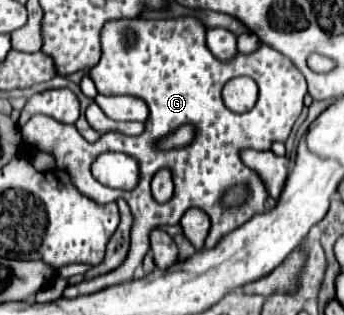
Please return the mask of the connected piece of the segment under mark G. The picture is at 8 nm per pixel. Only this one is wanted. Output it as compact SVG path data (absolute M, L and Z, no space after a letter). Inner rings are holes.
M180 16L172 20L110 20L100 32L100 44L102 58L90 70L90 78L94 80L100 94L128 94L142 98L148 106L144 132L139 136L108 132L100 134L100 138L90 144L78 134L74 126L64 126L48 116L34 116L28 122L28 128L22 128L22 138L28 144L38 146L38 150L54 154L56 166L70 172L76 188L82 194L98 204L108 204L124 198L134 216L132 246L124 264L104 276L96 276L94 280L84 280L80 284L68 286L64 290L64 298L92 294L102 288L132 280L136 268L142 264L142 258L148 252L150 230L156 226L178 224L186 208L200 208L210 216L212 228L204 244L208 249L214 248L222 236L248 222L254 214L264 212L264 200L268 198L268 192L260 178L250 168L240 164L240 150L270 150L272 142L284 142L304 108L306 96L304 74L292 64L292 60L266 44L262 44L248 56L238 54L232 62L220 62L218 58L214 58L206 46L206 26L194 16ZM130 28L136 32L136 44L132 48L126 48L124 34ZM236 76L250 76L260 88L256 108L244 114L230 112L222 102L224 84ZM182 124L196 126L196 138L192 144L168 152L154 148L156 140L174 132ZM102 152L124 152L140 162L140 180L134 190L114 190L100 186L100 182L92 178L90 164ZM162 168L168 168L172 172L174 182L174 196L166 204L158 204L150 194L150 180ZM234 184L244 184L250 190L248 200L240 208L224 208L224 192L228 192L228 188L234 188Z

